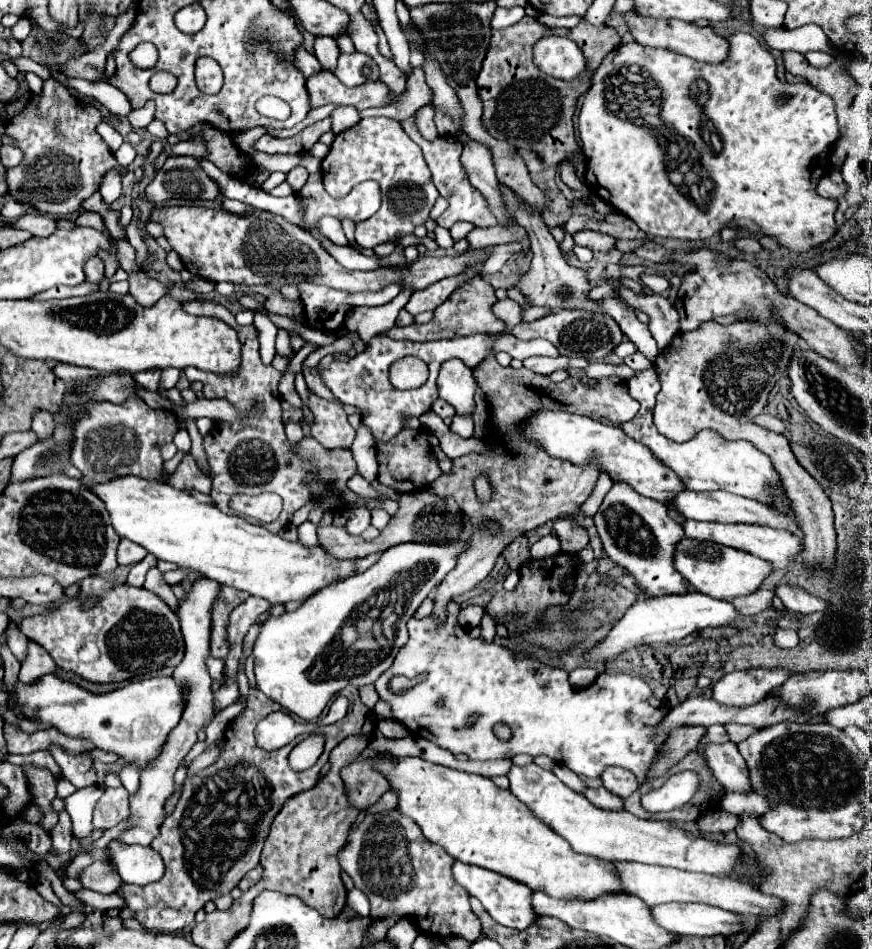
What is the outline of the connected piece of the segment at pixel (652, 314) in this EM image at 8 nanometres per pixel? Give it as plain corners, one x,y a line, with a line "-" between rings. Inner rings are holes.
609,278
607,283
616,287
620,296
623,296
629,306
645,312
649,316
649,332
653,334
653,338
657,340
659,350
663,352
665,348
671,346
671,340
677,336
679,332
679,314
677,310
667,302
665,296
637,296
633,290
627,290
624,285
617,279

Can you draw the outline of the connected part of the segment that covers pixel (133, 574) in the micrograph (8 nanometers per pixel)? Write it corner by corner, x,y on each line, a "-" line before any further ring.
147,554
141,562
137,562
131,570
129,570
129,576
127,576
127,584
131,584
131,586
143,586
143,582
145,582
145,574
147,574
147,570
151,568
151,566
155,566
155,556
151,556
151,554

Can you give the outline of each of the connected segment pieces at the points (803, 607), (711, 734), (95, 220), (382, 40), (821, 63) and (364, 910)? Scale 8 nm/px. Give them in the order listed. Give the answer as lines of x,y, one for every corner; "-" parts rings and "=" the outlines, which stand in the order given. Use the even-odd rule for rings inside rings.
777,586
775,594
783,602
783,606
793,612
815,612
815,610
823,610
827,606
825,600
815,598
809,592
801,590
801,588
793,588
793,586
=
715,724
715,726
711,726
707,730
707,738
705,740
707,742
719,742
719,744
723,744
723,742
729,742
729,734
727,734
727,730
721,724
=
81,212
81,214
77,216
75,224
77,224
77,226
91,226
91,228
99,228
99,230
107,232
107,230
105,230
105,226
103,226
101,216
99,216
99,214
95,214
95,212
=
372,21
372,24
373,24
375,31
379,38
379,50
380,50
381,54
383,54
383,56
385,56
387,58
393,59
393,55
391,53
389,44
387,42
387,38
383,32
382,28
380,27
380,25
377,22
=
807,52
805,58
813,64
813,66
819,66
819,68
825,68
833,62
833,56
831,54
825,54
825,52
=
357,888
349,890
347,893
347,906
361,916
370,914
370,903
364,892
359,892

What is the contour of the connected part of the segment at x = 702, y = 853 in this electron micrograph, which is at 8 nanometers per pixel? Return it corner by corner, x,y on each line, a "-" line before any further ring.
535,763
525,766
513,766
507,774
509,790
517,796
531,812
547,822
553,832
563,836
571,848
579,854
595,856
599,860
627,860
627,862
641,862
641,864
657,864
657,866
671,866
689,872
705,872
715,876
725,876
731,870
739,874
757,874
761,876
759,864
743,866
739,862
739,846
731,844
717,844
707,838
699,838
671,822
657,822
657,820
643,820
629,812
609,812
593,806
583,794
573,792
567,788
553,772
543,770

